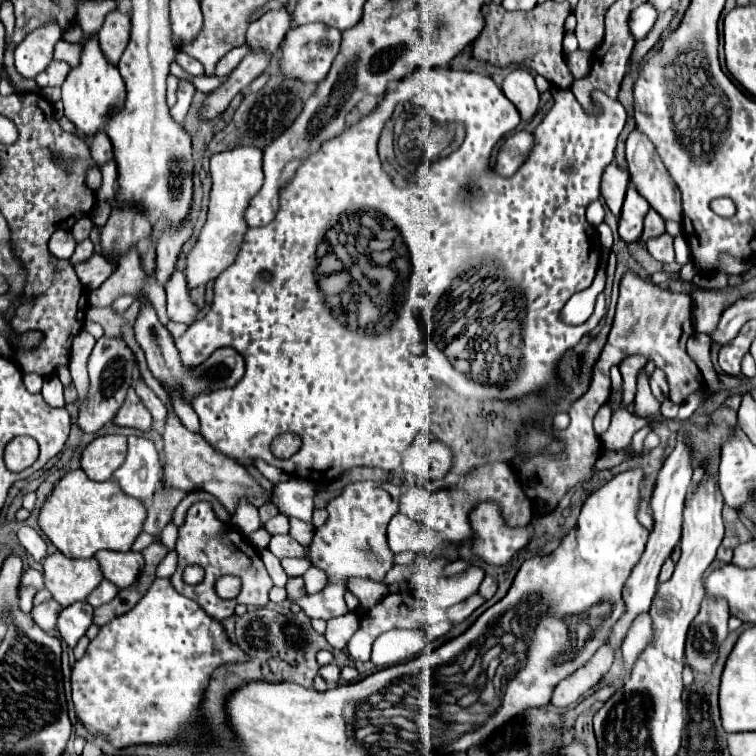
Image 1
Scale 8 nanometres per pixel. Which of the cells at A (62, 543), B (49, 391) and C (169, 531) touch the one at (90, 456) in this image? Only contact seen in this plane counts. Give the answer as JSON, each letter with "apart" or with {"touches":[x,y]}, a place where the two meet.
{"A":{"touches":[92,478]},"B":"apart","C":"apart"}

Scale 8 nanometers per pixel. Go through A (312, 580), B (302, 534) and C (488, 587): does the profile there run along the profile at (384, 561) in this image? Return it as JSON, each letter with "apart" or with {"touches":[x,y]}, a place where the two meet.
{"A":{"touches":[325,583]},"B":{"touches":[312,538]},"C":"apart"}

